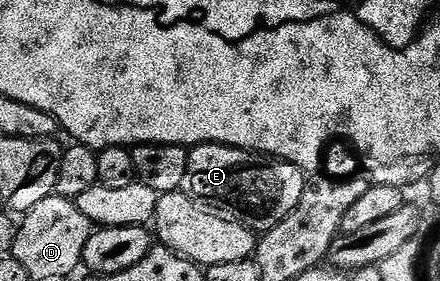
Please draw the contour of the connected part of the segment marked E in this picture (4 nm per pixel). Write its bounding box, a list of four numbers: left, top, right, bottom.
[184,144,307,232]

